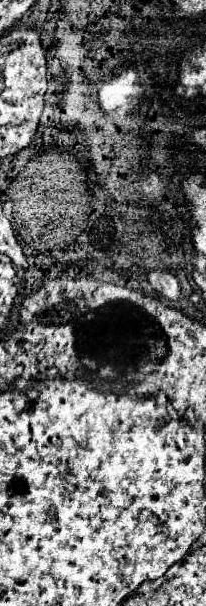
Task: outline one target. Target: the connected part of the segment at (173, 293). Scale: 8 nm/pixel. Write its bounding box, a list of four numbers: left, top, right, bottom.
[149,271,181,301]

